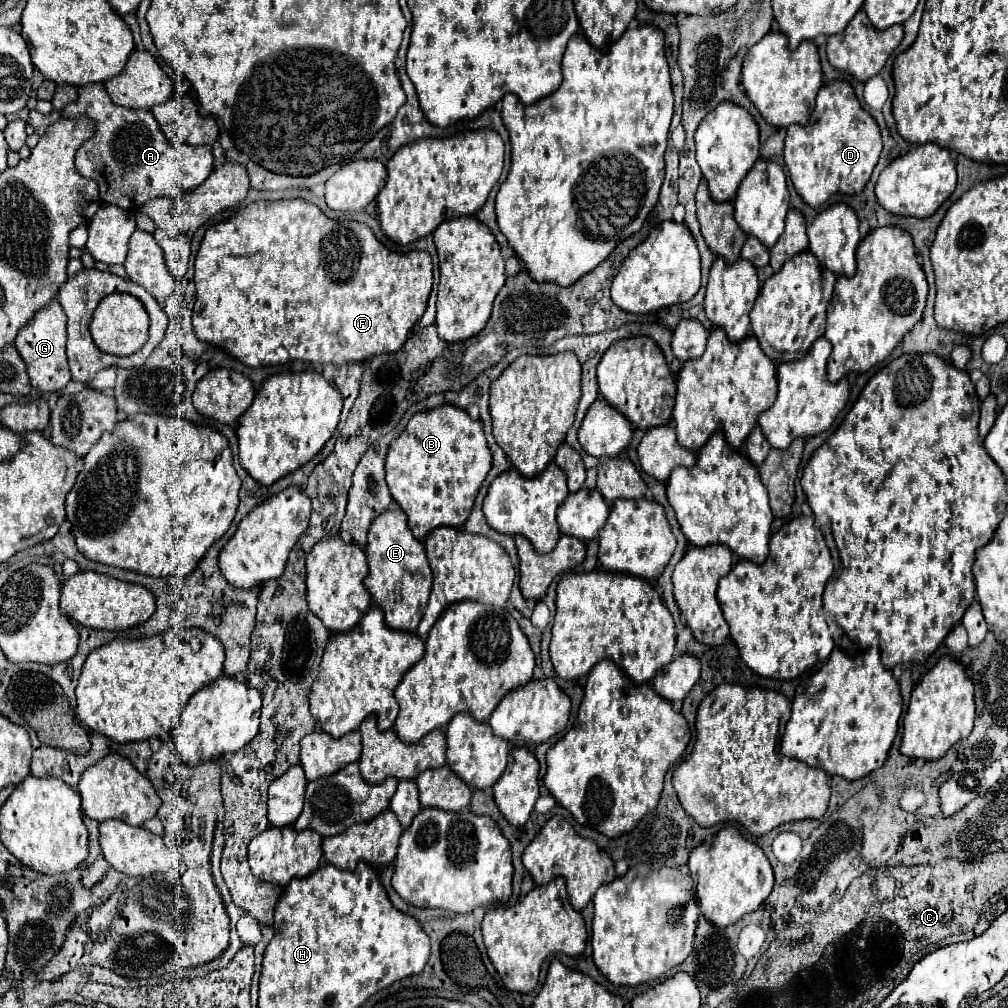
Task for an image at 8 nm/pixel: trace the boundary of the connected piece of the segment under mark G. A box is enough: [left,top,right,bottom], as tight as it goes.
[15,301,71,393]

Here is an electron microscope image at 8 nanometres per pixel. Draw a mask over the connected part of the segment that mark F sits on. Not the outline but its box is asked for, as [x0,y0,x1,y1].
[193,199,433,367]

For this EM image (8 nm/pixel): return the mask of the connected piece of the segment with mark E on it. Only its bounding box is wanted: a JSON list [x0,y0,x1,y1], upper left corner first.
[365,507,433,633]

